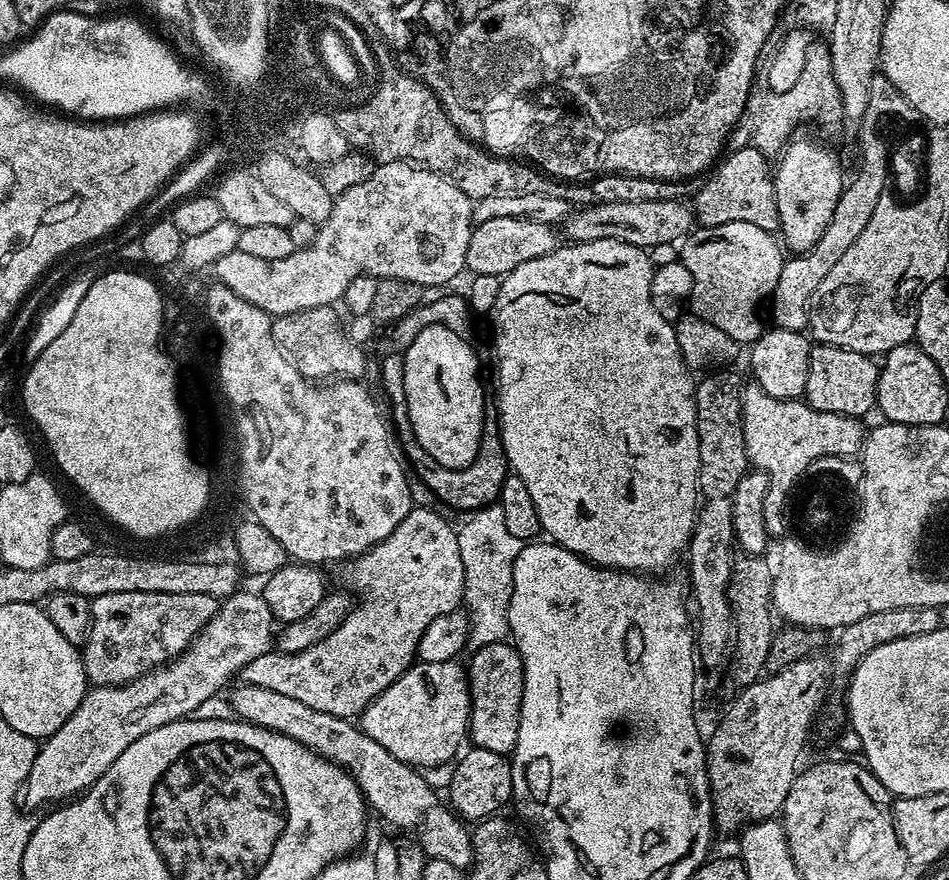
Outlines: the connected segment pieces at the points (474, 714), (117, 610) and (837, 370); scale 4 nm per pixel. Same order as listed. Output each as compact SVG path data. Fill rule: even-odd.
M501 642L482 646L471 653L472 661L467 661L466 675L470 694L470 718L468 736L475 747L482 750L494 750L494 754L508 756L516 749L518 730L520 729L520 711L522 710L522 690L524 689L524 667L518 650L511 643Z
M131 592L130 594L102 594L101 596L91 597L92 602L92 621L88 627L88 638L82 645L82 655L84 658L84 673L88 675L89 685L97 688L106 686L118 686L119 684L129 684L139 676L144 676L147 672L167 665L168 661L175 660L180 653L187 650L192 639L202 631L204 624L213 616L218 607L218 601L210 594L142 594L141 592Z
M816 344L810 354L810 378L806 378L806 390L803 399L814 410L860 418L866 414L866 410L876 406L876 387L879 377L880 370L875 368L870 356L854 354L854 350L842 350L838 346Z

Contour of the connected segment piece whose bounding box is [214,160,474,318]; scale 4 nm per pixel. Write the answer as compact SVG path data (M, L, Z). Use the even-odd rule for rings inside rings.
M407 160L377 163L365 181L350 186L341 196L333 199L329 217L319 224L311 244L277 260L254 258L238 250L222 254L214 266L215 279L234 290L238 298L258 306L258 310L266 310L273 318L294 314L298 310L310 310L314 306L335 305L343 297L346 286L350 286L350 282L359 276L406 279L423 286L448 284L459 272L465 271L466 246L470 246L470 234L474 227L473 203L472 197L458 190L454 182L438 172L431 172Z

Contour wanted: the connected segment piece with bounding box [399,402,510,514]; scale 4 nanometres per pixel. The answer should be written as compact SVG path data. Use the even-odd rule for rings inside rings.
M492 402L485 403L484 405L484 429L480 435L478 454L474 458L474 462L470 462L470 466L466 466L465 468L447 468L438 462L434 462L434 458L430 458L430 454L426 454L426 450L422 450L422 446L418 446L418 438L410 438L406 442L399 442L399 446L407 467L411 469L414 476L414 471L416 471L416 476L424 483L425 490L430 495L437 496L446 507L457 508L458 511L464 512L463 514L471 514L477 512L480 508L485 508L488 504L497 503L500 498L500 491L502 490L502 482L510 475L506 450L502 446L500 415L498 414L495 403Z

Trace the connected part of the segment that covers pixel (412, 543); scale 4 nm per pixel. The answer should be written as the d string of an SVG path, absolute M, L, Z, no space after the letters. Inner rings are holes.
M413 506L410 514L406 514L406 518L402 518L402 522L398 522L398 526L394 530L394 534L390 534L382 542L378 542L366 552L361 552L359 556L351 561L352 569L349 570L348 576L352 579L351 591L358 597L359 603L353 607L339 626L322 642L318 642L314 646L310 646L306 650L302 650L298 654L284 654L283 652L271 651L266 657L266 665L268 664L268 677L263 681L266 690L274 690L278 694L286 694L289 698L298 698L298 702L310 706L314 710L322 710L326 714L334 714L335 716L343 716L345 718L356 718L364 711L364 707L368 705L374 698L378 698L378 694L382 694L382 690L386 690L390 685L398 679L400 675L411 668L418 656L420 647L420 638L426 632L426 626L430 626L430 622L434 622L434 618L442 618L442 614L450 614L457 611L464 603L464 571L462 570L462 554L458 554L458 538L456 537L457 529L448 525L448 520L444 516L439 516L432 508L420 508Z

